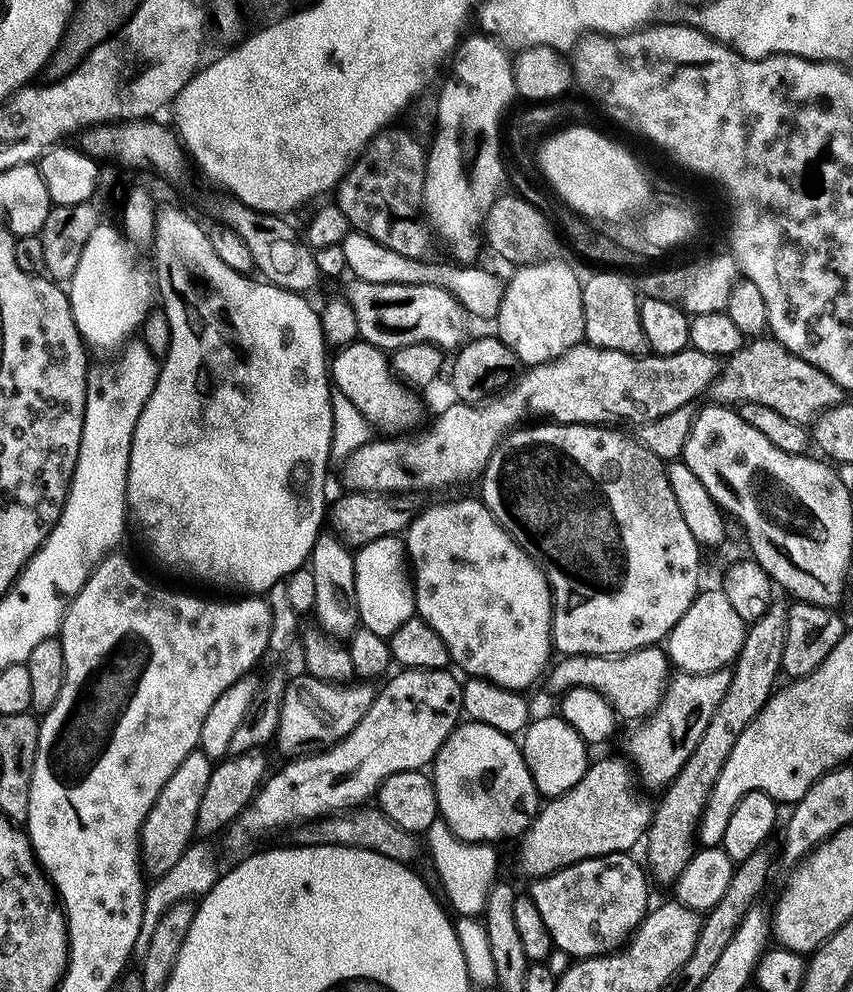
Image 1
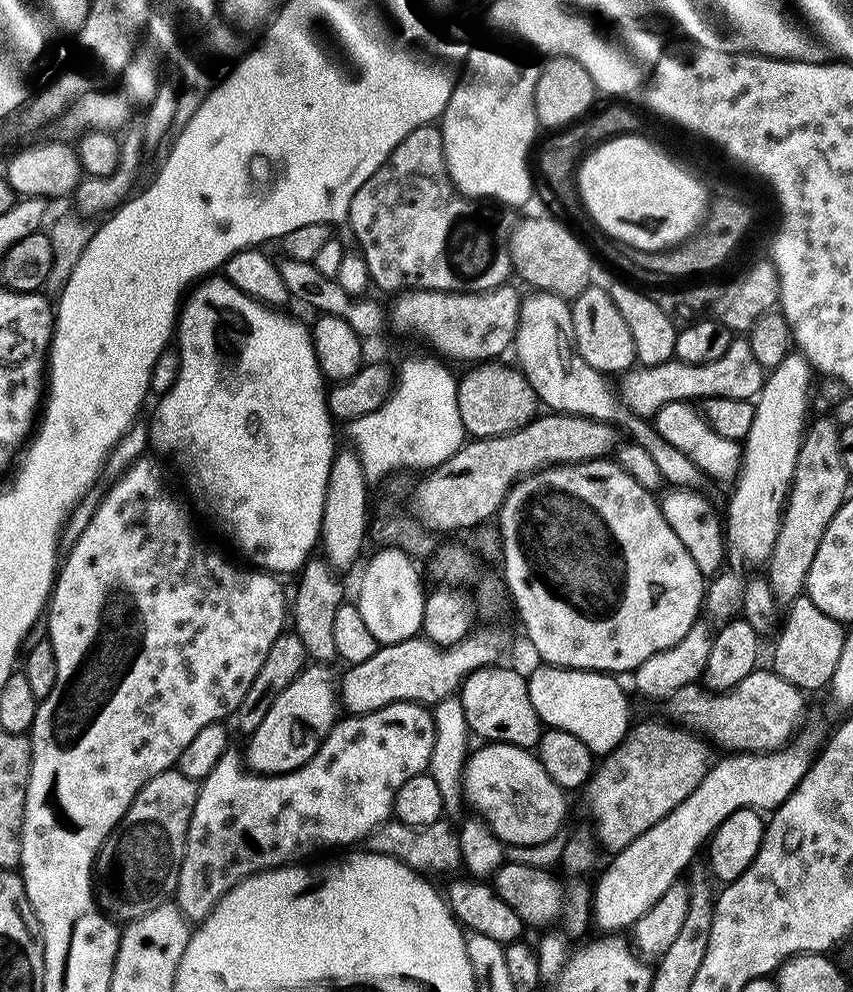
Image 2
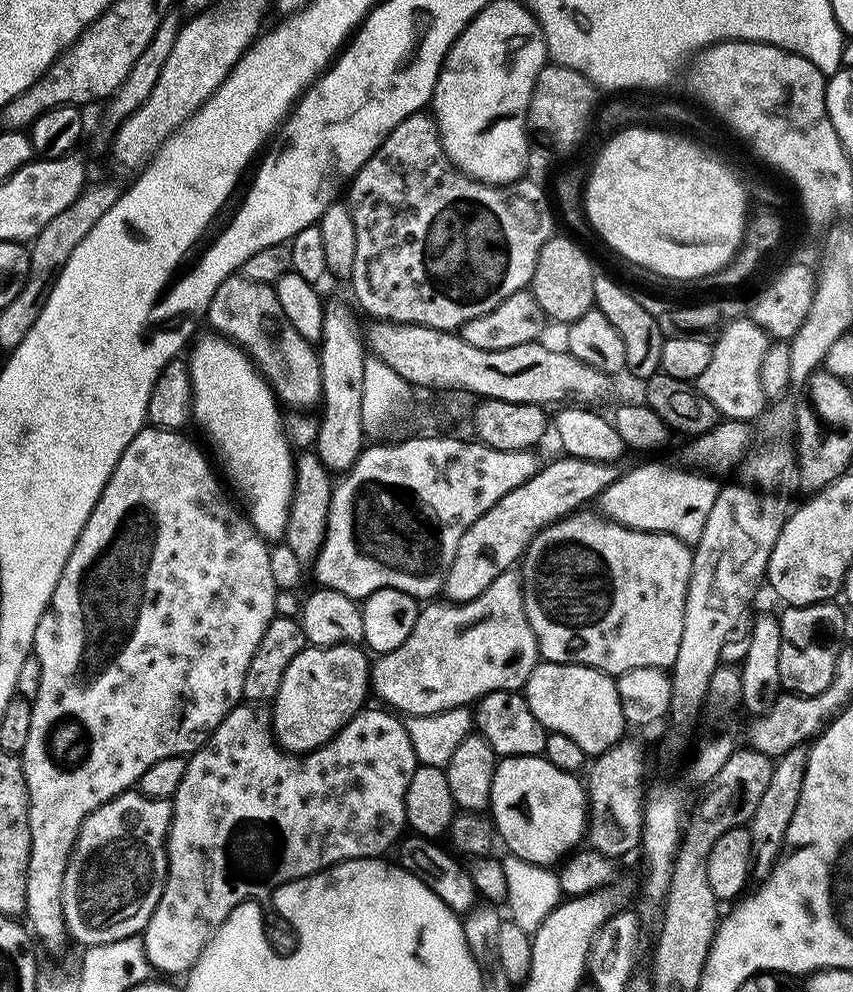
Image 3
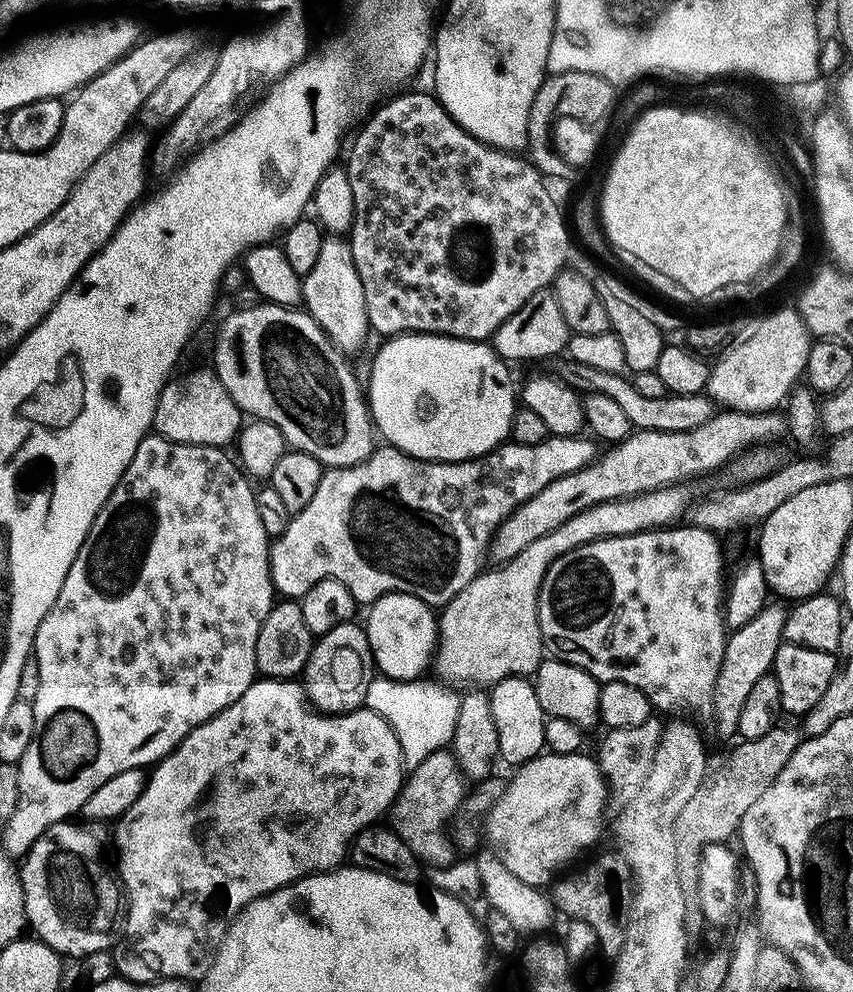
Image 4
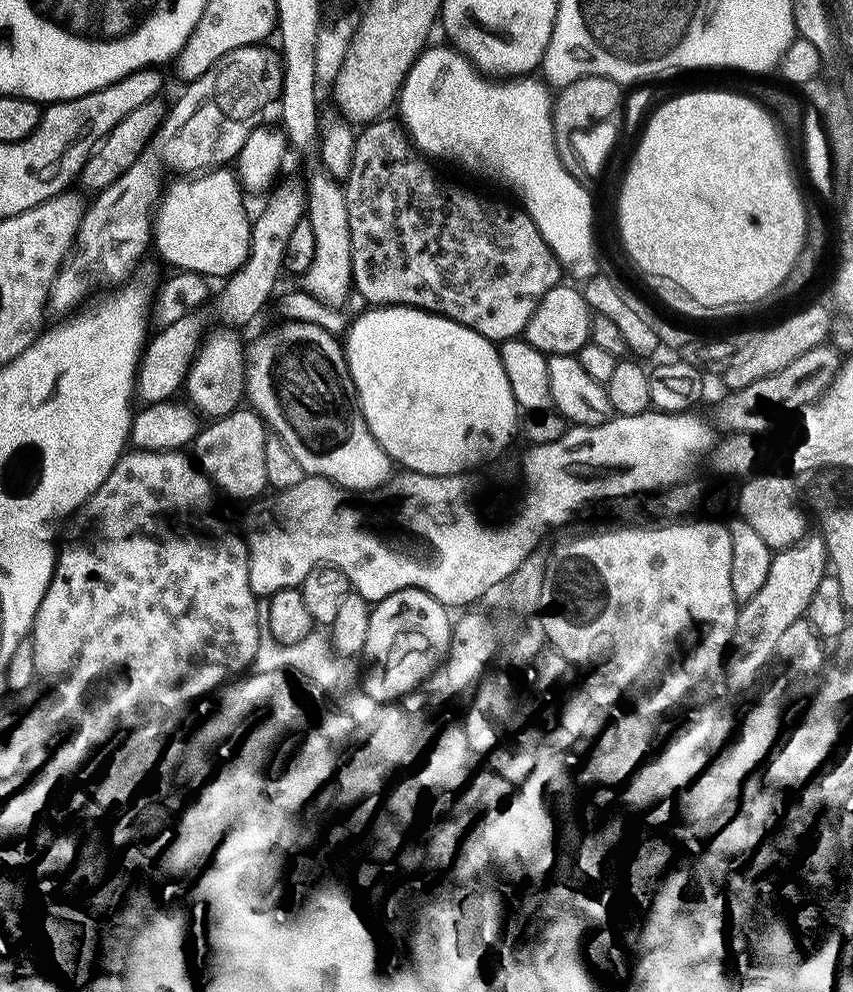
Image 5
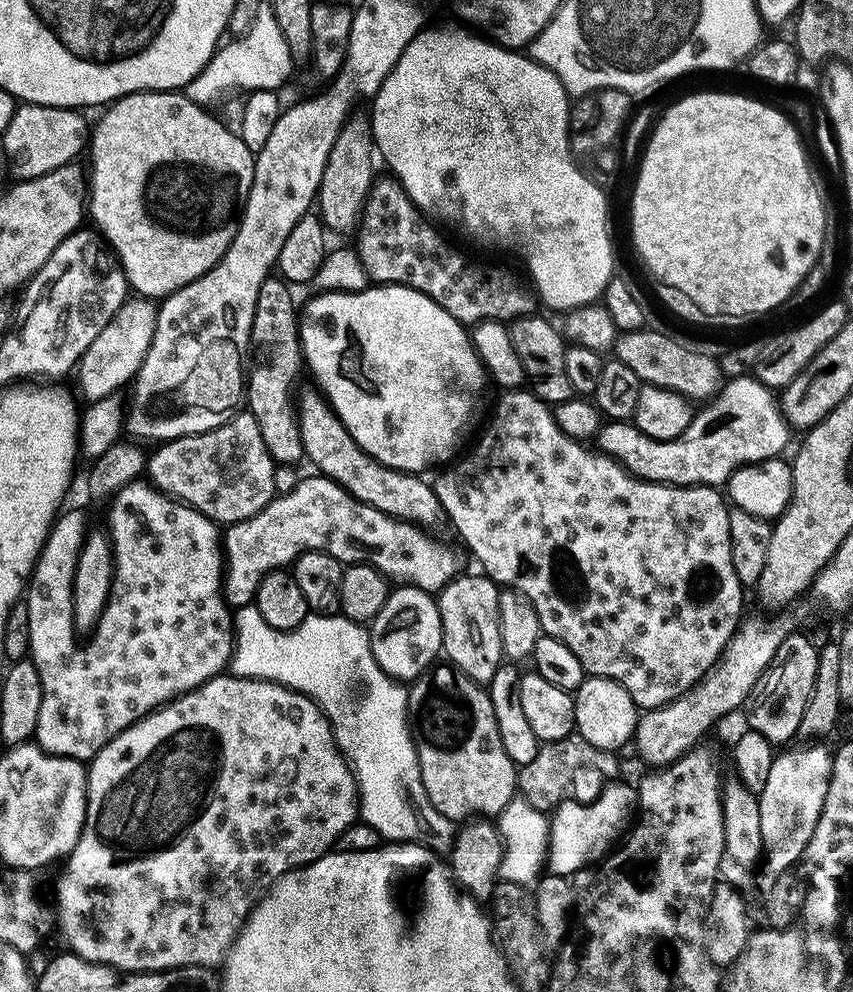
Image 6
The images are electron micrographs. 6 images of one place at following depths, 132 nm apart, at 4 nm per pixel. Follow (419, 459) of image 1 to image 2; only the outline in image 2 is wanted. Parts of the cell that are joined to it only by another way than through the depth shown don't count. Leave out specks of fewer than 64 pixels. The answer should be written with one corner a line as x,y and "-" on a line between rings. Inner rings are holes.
736,338
726,350
726,354
722,354
722,358
714,358
714,362
687,364
673,358
649,368
633,367
619,377
618,395
631,412
648,418
662,406
679,400
703,402
709,396
752,400
760,395
765,379
766,369
760,365
758,358
754,358
754,350
750,350
747,339

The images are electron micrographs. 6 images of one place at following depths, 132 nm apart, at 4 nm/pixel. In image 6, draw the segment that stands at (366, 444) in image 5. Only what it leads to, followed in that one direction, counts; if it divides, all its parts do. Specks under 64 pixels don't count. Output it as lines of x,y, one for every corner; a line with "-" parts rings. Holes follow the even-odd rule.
319,391
304,392
294,404
296,422
300,426
300,438
304,447
304,455
316,463
315,471
321,476
328,476
338,482
354,498
382,510
396,520
418,522
419,527
432,530
442,520
442,509
436,489
419,475
411,472
400,472
397,468
387,468
379,464
370,454
366,454
354,442
354,438
346,430
346,426
337,418
328,401

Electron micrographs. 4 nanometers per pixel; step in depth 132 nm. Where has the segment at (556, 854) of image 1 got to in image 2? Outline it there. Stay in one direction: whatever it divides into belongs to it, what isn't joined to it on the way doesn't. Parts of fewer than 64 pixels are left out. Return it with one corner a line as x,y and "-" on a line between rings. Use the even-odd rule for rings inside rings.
664,720
631,725
619,746
607,753
588,777
588,812
596,819
595,839
618,853
661,821
707,774
707,747
699,735

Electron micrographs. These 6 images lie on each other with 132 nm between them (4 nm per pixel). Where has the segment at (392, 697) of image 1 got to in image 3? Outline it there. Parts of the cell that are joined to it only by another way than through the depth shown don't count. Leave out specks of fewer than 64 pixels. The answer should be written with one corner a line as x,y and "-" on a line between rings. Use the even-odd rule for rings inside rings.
241,703
226,714
226,718
217,728
213,728
208,733
204,743
187,757
184,777
182,782
178,782
175,796
171,797
172,825
168,831
168,877
166,886
162,890
162,898
158,898
158,906
142,933
146,958
157,973
187,974
196,965
202,950
208,945
208,940
222,926
230,910
234,910
234,906
238,906
242,901
256,900
261,898
260,896
271,897
272,889
277,888
279,884
306,878
315,872
322,872
326,868
331,868
333,864
339,864
342,860
367,860
383,857
384,851
392,843
393,847
401,839
408,823
406,786
410,786
410,778
418,767
418,761
405,721
399,715
388,710
379,712
378,709
369,707
359,712
333,740
326,741
323,746
316,748
313,752
286,754
284,749
277,744
276,737
272,735
271,719
256,720
256,712
252,708
255,707
251,703

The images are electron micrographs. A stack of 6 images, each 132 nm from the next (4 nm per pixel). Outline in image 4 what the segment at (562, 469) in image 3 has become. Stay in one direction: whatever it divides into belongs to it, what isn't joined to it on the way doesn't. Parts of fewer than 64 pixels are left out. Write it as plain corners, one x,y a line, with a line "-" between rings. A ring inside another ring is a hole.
720,410
713,414
702,426
694,426
694,430
681,432
663,432
662,430
639,430
599,453
584,468
574,470
538,490
526,502
522,502
498,526
492,536
490,556
497,565
512,560
534,538
542,538
550,534
558,526
562,526
574,514
586,510
590,506
598,506
602,502
622,500
629,496
642,495
668,485
679,485
682,480
691,476
704,476
715,468
720,468
735,460
745,450
763,442
772,442
776,435
786,428
785,417
772,412
733,412

